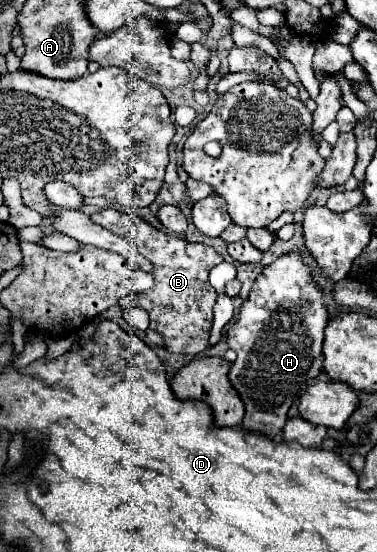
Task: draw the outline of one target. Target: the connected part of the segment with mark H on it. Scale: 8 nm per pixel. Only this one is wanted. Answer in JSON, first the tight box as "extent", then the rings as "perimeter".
{"extent":[228,252,328,438],"perimeter":[[[298,252],[278,258],[258,274],[248,300],[244,300],[240,308],[240,318],[228,330],[228,346],[238,354],[230,368],[230,382],[240,392],[246,406],[242,428],[262,432],[270,438],[276,438],[282,432],[288,408],[298,398],[306,382],[312,382],[322,372],[322,342],[326,324],[328,314],[322,302],[322,290],[314,284],[310,268],[300,260]]]}

